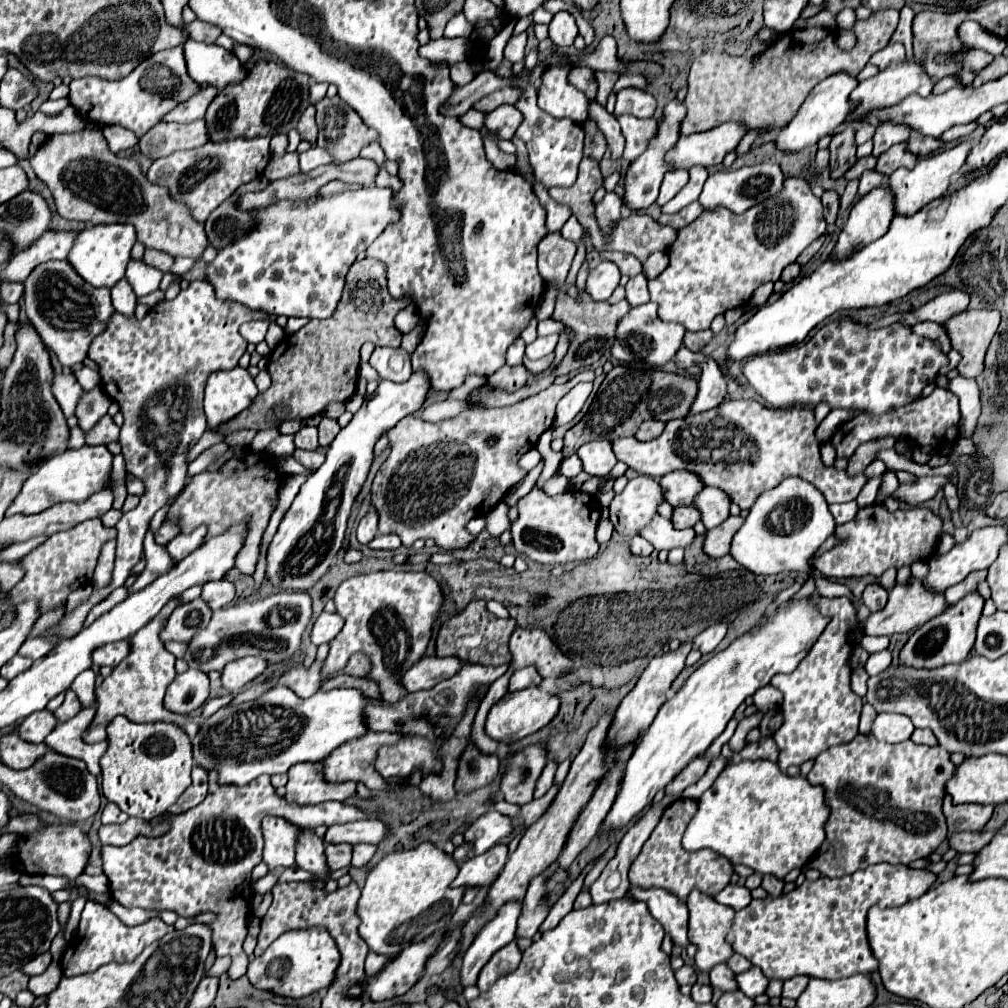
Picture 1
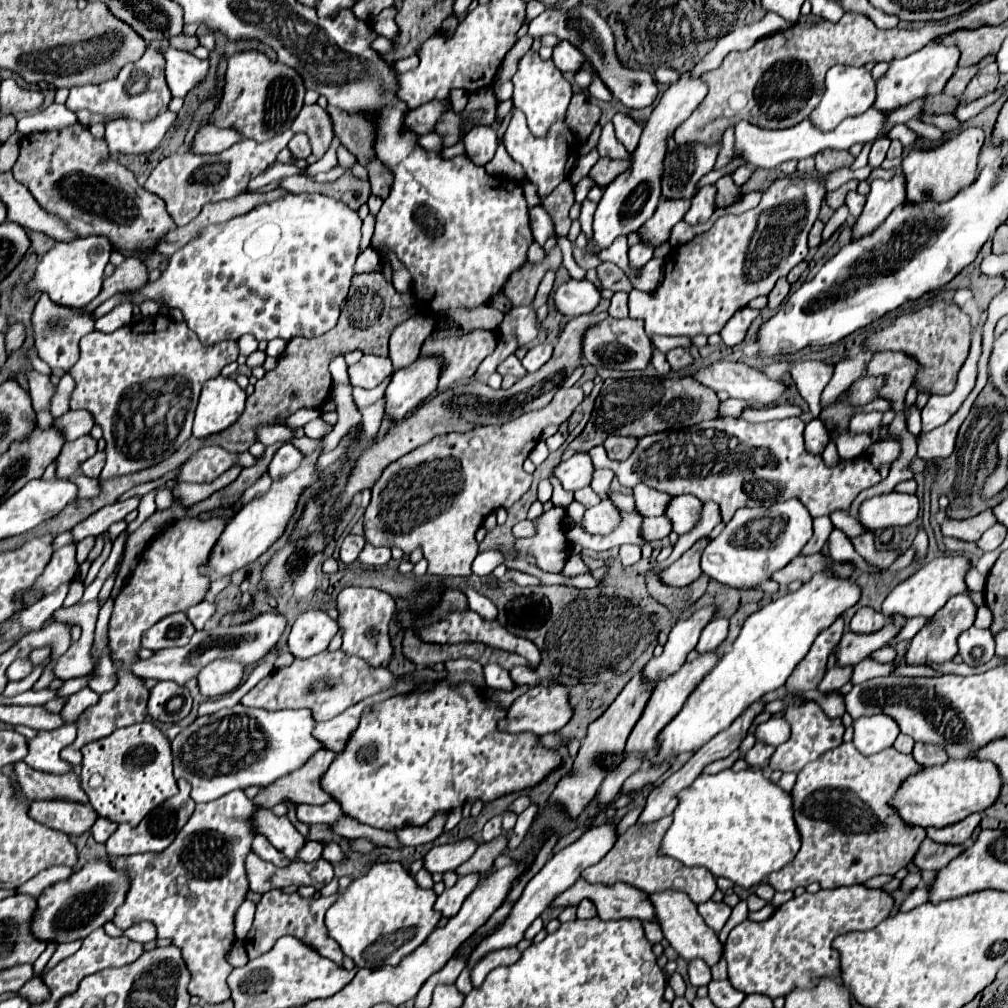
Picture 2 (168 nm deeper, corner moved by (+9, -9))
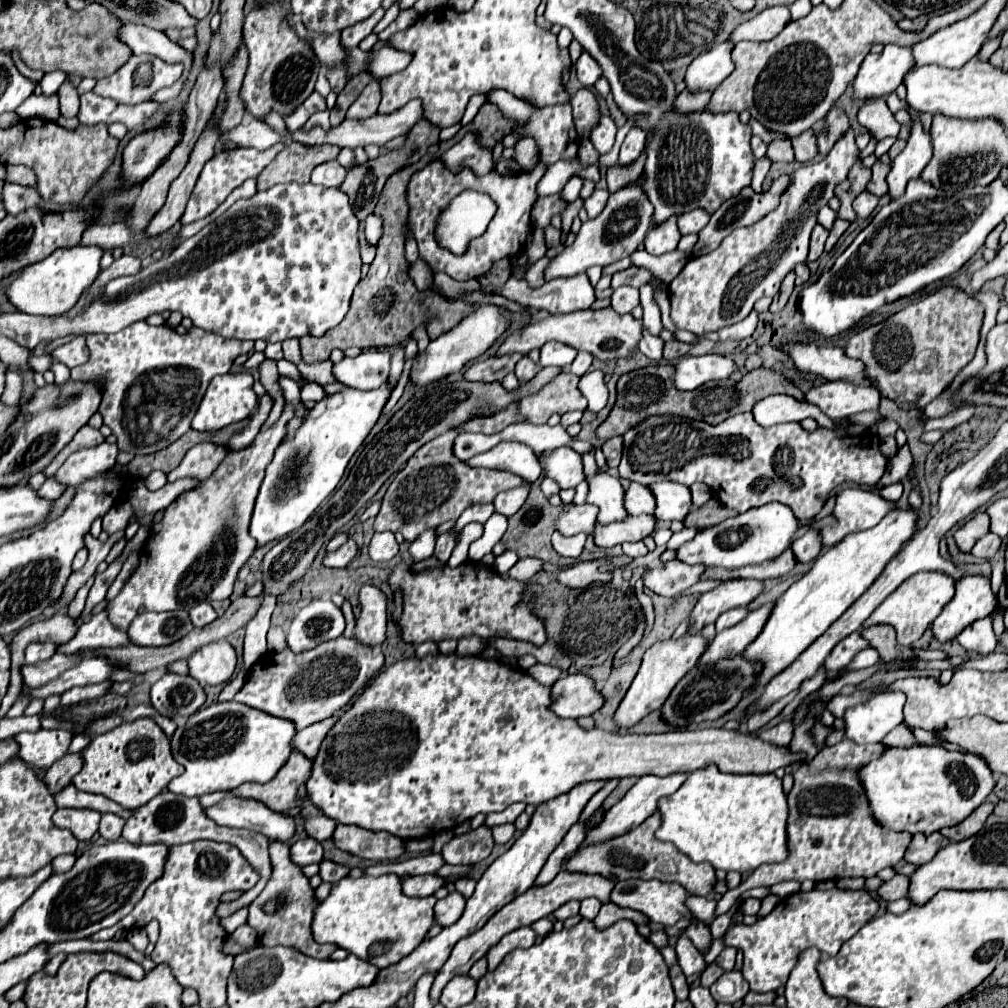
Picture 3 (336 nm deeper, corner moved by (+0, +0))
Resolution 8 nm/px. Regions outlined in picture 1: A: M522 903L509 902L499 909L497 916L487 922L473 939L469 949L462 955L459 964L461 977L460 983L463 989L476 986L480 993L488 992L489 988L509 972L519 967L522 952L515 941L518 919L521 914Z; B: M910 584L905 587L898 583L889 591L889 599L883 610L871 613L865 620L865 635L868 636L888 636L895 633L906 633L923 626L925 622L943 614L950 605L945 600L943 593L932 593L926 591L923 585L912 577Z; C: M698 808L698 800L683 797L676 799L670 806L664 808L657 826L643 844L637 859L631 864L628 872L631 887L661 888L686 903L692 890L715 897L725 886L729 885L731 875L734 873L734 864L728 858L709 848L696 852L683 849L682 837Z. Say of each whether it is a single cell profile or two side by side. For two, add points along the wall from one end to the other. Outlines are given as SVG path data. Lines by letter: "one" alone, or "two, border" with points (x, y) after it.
A: two, border (514, 940), (503, 945), (484, 964), (478, 974), (476, 985)
B: one
C: one

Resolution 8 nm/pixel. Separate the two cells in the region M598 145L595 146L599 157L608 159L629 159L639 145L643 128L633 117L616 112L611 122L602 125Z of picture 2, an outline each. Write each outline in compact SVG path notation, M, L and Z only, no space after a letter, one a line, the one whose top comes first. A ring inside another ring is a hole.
M621 112L614 114L611 123L613 123L617 142L625 147L629 156L633 155L637 145L639 145L643 128L640 128L639 125L635 123L633 117L630 117L628 114L622 114Z
M608 122L602 125L601 131L598 145L595 146L599 157L608 157L613 160L629 159L628 151L615 139L613 123Z

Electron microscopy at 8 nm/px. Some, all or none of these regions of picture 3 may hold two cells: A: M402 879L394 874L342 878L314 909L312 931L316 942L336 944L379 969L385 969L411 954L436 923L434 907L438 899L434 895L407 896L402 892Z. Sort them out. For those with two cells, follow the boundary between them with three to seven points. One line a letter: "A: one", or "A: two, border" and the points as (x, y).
A: one

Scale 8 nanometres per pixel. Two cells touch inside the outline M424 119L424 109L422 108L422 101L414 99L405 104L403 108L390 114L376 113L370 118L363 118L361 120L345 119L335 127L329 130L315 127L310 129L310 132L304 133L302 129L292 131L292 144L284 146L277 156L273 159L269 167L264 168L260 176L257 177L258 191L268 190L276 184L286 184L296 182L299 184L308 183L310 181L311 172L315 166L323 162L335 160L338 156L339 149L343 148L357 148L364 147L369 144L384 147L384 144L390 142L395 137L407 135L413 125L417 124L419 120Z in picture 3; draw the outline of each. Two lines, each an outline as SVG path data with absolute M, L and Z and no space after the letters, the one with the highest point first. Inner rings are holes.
M414 99L409 101L408 104L405 104L403 108L399 108L399 110L395 112L390 112L390 114L376 113L370 118L363 118L361 120L350 120L344 118L344 120L341 121L341 124L332 127L329 130L315 127L314 129L310 129L310 132L304 133L302 129L297 129L296 131L292 131L290 136L294 142L305 144L306 147L332 144L334 147L338 147L339 149L354 149L357 147L364 147L369 144L376 144L383 149L384 144L390 142L395 137L407 135L411 128L413 128L413 125L417 124L417 122L422 119L424 119L422 101L420 99Z
M293 141L284 146L272 164L257 177L258 191L268 190L276 184L308 183L315 166L335 160L338 152L339 148L332 144L306 147L305 144Z

